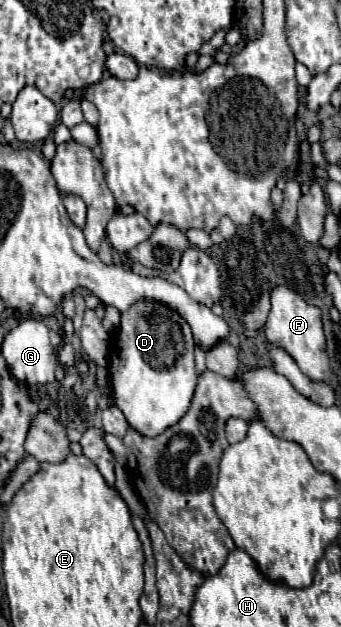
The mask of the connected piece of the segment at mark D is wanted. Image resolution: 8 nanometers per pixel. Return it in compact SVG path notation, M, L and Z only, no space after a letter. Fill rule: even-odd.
M139 302L121 314L121 326L109 356L109 374L115 406L135 432L155 438L185 416L197 386L193 350L189 324L163 304Z

